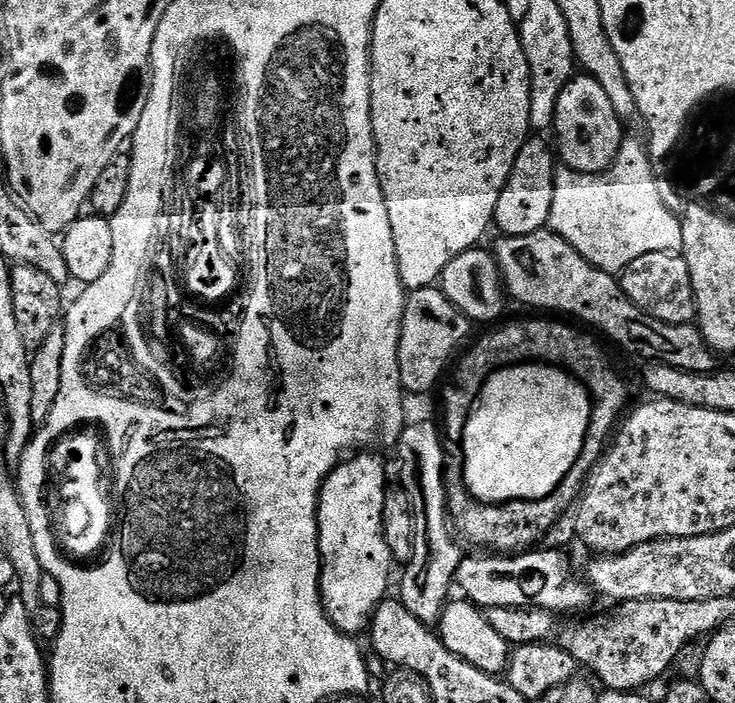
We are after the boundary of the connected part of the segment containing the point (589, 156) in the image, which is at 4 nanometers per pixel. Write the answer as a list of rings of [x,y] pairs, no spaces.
[[[576,74],[562,89],[557,102],[555,147],[558,156],[567,167],[576,172],[601,173],[608,171],[616,162],[616,155],[624,145],[626,133],[622,117],[616,113],[614,102],[606,95],[606,90],[598,86],[596,79],[587,74]]]

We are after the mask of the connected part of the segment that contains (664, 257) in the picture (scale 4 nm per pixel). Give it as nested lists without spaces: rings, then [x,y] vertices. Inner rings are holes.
[[[669,252],[644,254],[630,262],[619,275],[620,288],[632,304],[667,324],[689,324],[695,319],[696,303],[689,266],[681,255]]]

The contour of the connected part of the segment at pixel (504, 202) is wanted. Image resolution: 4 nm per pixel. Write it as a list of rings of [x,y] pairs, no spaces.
[[[536,134],[529,138],[518,150],[518,158],[514,158],[514,166],[510,170],[510,178],[506,186],[498,194],[498,206],[494,210],[494,228],[500,231],[501,237],[525,236],[535,232],[543,232],[548,228],[550,206],[554,206],[554,182],[558,156],[553,145],[543,140],[543,135]]]

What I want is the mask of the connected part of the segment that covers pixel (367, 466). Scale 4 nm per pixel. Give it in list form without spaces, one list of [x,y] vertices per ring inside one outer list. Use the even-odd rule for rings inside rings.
[[[361,451],[336,465],[336,469],[324,479],[324,484],[320,487],[320,501],[316,511],[320,547],[320,601],[338,630],[353,638],[359,637],[359,632],[361,635],[367,629],[372,622],[372,613],[389,595],[388,579],[391,578],[394,567],[384,537],[384,464],[368,452],[371,451]]]

